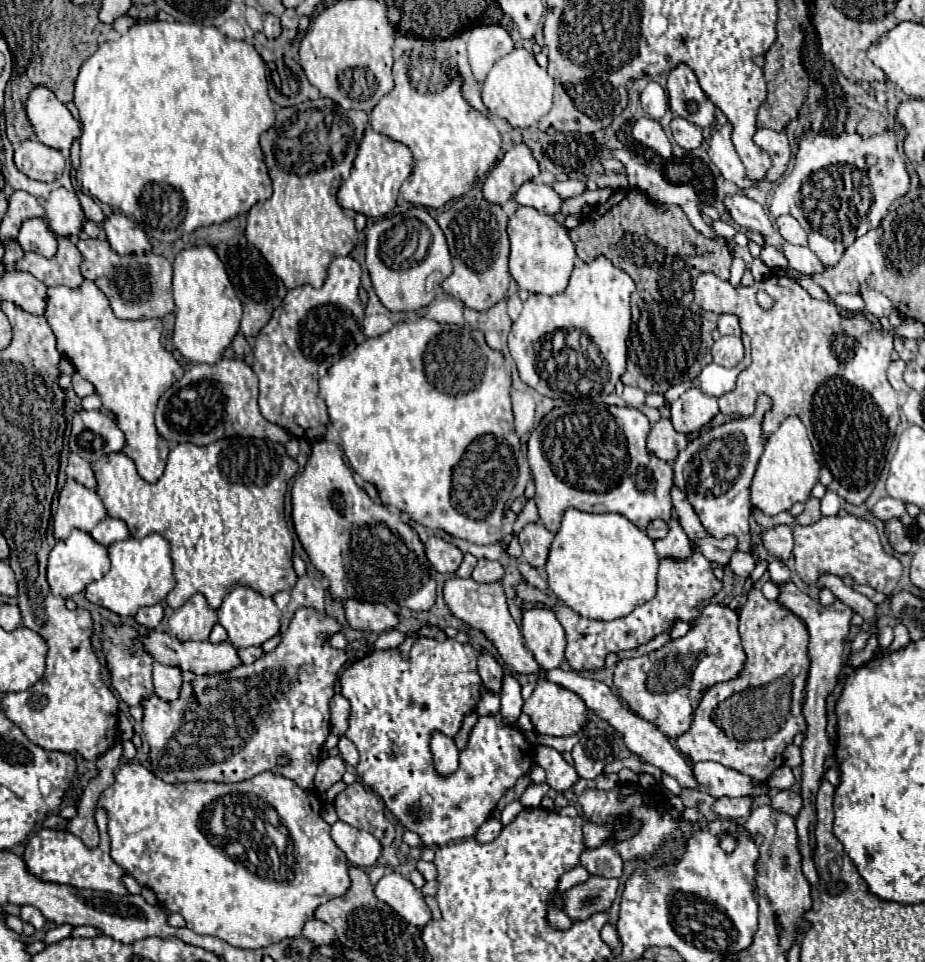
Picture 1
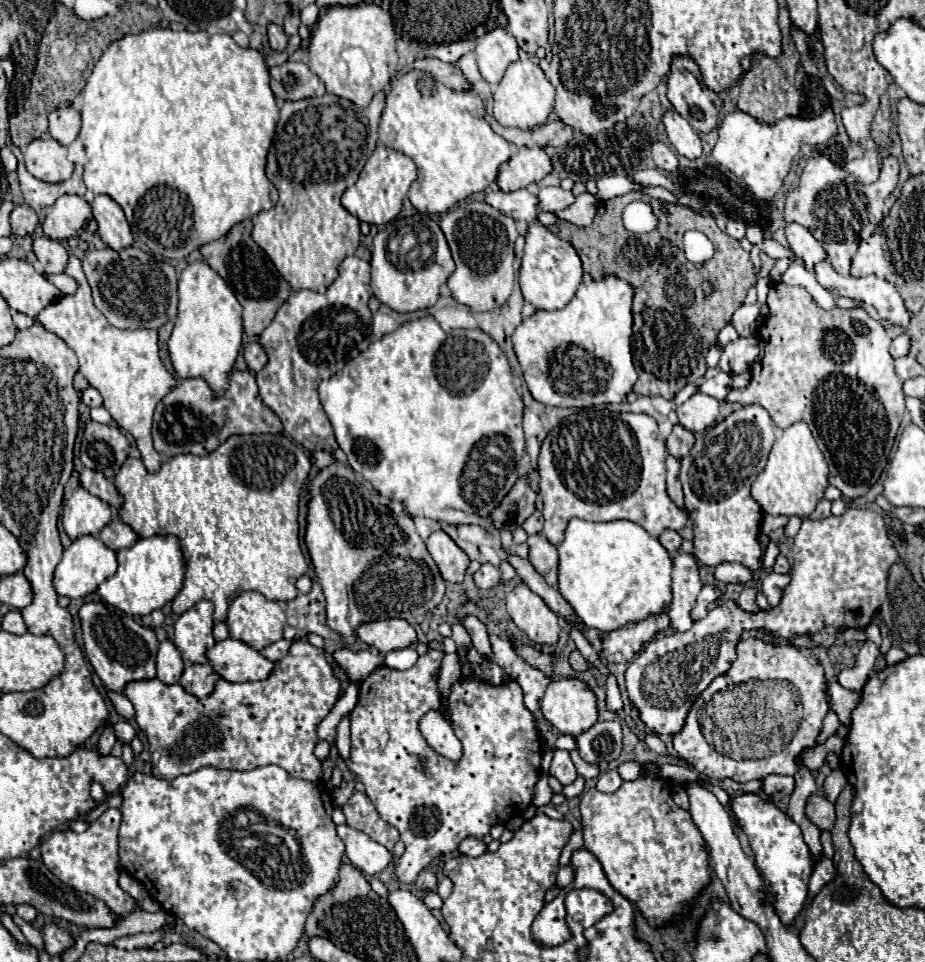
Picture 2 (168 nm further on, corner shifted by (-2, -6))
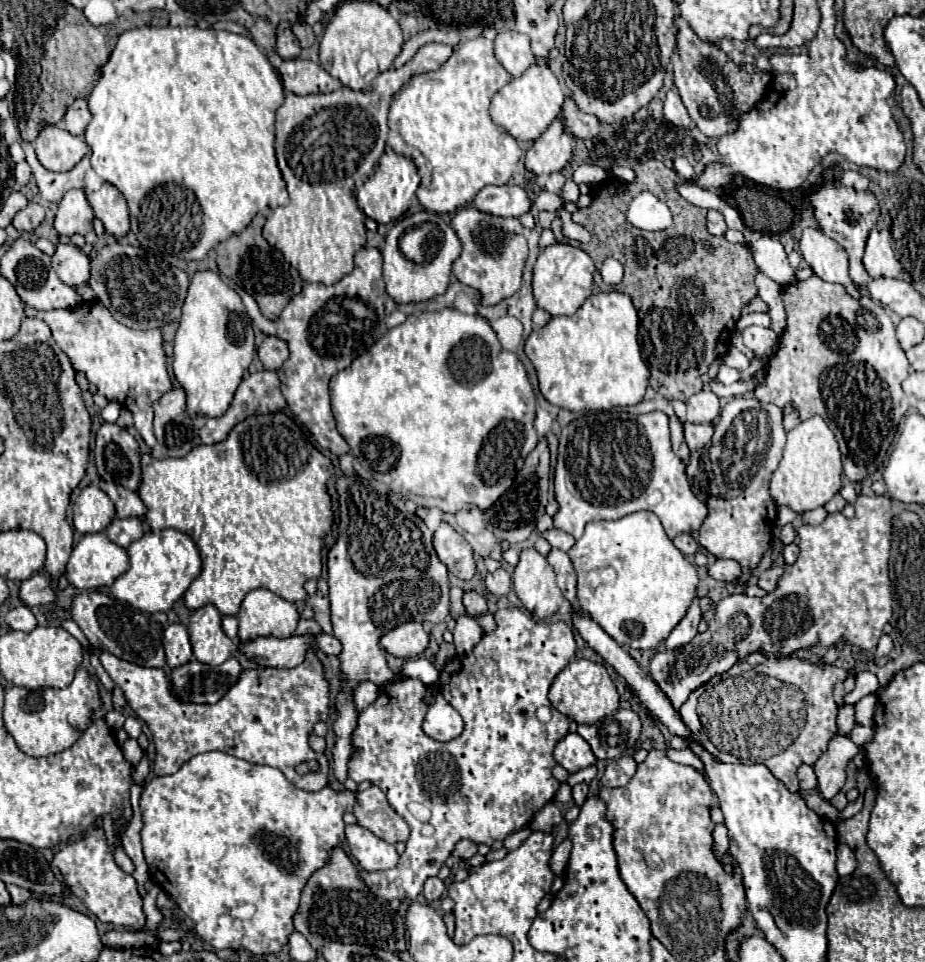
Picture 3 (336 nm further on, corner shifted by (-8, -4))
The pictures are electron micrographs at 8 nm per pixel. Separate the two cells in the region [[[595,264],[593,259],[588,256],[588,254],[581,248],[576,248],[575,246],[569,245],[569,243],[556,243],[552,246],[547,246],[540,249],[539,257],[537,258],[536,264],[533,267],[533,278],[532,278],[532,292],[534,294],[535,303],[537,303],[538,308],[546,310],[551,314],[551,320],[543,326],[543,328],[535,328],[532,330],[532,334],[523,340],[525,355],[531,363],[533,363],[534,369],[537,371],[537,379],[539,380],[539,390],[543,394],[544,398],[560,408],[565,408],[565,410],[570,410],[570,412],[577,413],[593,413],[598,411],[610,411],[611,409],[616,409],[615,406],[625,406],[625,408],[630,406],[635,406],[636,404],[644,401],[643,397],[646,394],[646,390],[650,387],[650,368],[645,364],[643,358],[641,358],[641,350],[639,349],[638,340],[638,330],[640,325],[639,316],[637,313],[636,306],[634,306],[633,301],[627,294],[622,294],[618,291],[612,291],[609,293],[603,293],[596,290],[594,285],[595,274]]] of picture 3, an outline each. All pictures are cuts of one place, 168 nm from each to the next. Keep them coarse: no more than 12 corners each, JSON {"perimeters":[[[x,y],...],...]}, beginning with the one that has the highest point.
{"perimeters":[[[569,243],[540,249],[538,308],[575,314],[595,293],[593,259]],[[595,290],[523,340],[539,390],[577,413],[650,387],[636,306]]]}

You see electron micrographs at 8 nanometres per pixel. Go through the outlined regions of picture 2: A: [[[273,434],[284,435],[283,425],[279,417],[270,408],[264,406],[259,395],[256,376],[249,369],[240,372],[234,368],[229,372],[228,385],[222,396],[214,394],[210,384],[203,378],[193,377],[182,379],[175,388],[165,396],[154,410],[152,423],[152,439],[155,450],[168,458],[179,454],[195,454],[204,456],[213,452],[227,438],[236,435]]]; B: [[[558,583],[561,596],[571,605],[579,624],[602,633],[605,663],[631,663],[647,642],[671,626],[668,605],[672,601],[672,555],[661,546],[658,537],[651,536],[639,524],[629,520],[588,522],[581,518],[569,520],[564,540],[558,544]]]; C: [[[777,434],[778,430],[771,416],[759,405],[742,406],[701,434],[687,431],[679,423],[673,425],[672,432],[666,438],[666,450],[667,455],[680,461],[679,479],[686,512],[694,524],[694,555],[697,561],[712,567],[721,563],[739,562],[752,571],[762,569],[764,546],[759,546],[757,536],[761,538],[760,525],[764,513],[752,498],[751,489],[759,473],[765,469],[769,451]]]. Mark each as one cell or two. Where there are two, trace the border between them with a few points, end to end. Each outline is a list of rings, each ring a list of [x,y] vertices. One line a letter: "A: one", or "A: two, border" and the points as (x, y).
A: one
B: two, border (667, 607), (634, 621), (602, 633)
C: two, border (695, 434), (694, 443), (679, 460)

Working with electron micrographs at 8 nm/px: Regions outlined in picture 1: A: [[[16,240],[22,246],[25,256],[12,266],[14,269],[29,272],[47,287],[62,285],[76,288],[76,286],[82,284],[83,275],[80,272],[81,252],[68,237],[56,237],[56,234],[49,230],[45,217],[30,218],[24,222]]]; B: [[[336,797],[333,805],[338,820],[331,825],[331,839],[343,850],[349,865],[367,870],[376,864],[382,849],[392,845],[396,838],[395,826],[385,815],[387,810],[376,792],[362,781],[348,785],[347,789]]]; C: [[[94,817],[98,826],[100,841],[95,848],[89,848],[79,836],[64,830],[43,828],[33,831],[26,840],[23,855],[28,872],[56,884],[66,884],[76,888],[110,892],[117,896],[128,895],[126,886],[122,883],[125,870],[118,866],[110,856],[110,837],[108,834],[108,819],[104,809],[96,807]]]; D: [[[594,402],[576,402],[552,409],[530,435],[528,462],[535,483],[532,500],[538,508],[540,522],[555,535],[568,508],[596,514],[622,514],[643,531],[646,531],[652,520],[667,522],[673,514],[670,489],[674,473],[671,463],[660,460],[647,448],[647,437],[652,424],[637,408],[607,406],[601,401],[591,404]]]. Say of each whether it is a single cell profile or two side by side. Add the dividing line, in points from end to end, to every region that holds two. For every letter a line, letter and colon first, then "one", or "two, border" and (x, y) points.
A: two, border (58, 237), (56, 252), (51, 258), (33, 251), (25, 253)
B: two, border (338, 820), (341, 819), (359, 829), (365, 829), (383, 847)
C: one
D: one

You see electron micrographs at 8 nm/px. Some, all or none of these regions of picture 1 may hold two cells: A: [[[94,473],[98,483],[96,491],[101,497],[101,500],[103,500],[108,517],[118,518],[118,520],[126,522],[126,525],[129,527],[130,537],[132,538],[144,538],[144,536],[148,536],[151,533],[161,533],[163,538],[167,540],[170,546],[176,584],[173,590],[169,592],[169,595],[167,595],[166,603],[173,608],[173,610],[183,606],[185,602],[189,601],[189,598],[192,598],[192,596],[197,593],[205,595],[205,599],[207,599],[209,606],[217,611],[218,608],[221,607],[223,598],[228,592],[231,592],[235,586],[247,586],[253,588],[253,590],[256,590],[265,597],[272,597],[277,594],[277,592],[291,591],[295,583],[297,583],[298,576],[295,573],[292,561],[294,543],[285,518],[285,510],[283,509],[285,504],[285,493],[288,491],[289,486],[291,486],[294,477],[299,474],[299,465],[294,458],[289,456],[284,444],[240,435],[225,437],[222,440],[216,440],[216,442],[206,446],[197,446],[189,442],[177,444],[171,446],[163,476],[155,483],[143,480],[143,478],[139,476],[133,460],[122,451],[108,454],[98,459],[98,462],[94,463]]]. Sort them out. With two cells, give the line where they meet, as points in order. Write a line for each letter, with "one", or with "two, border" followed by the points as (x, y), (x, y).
A: one

